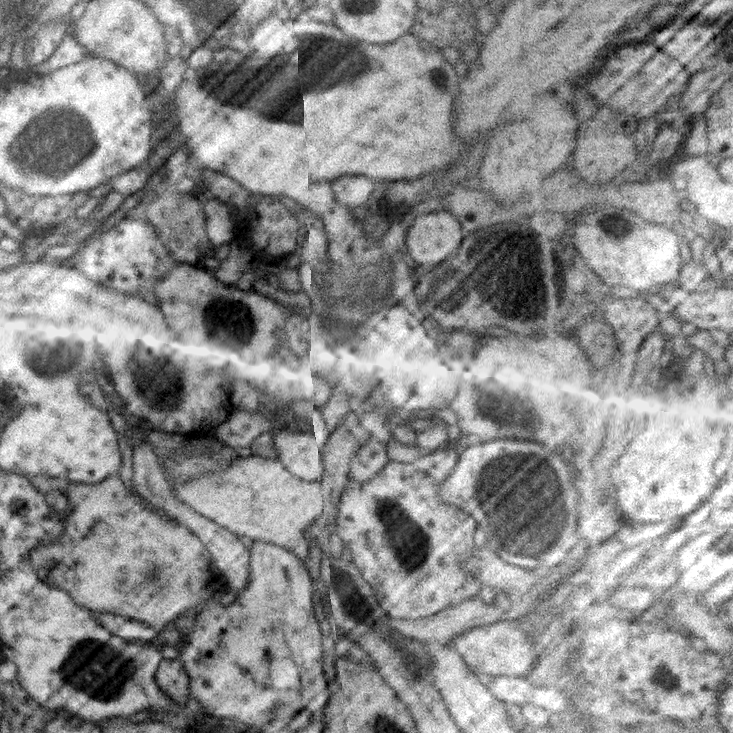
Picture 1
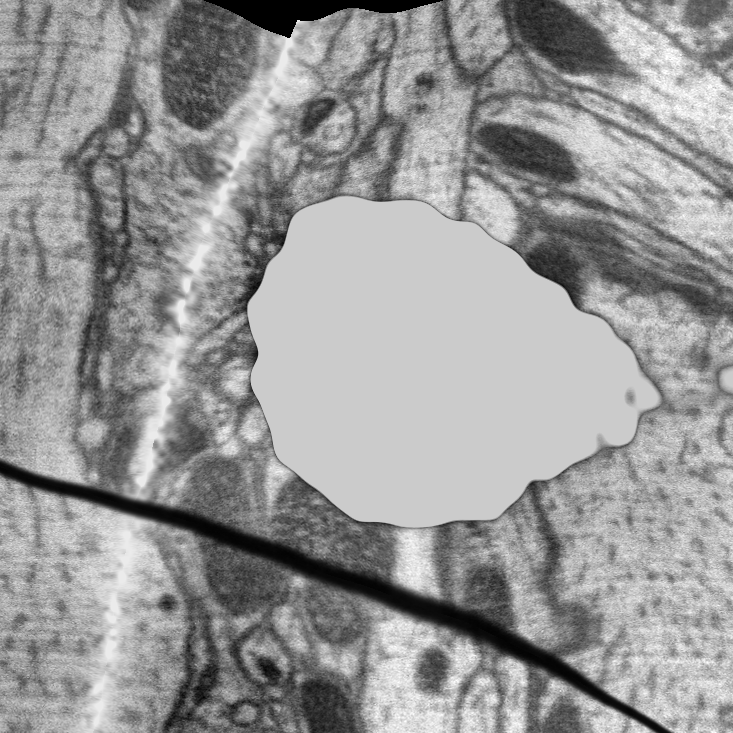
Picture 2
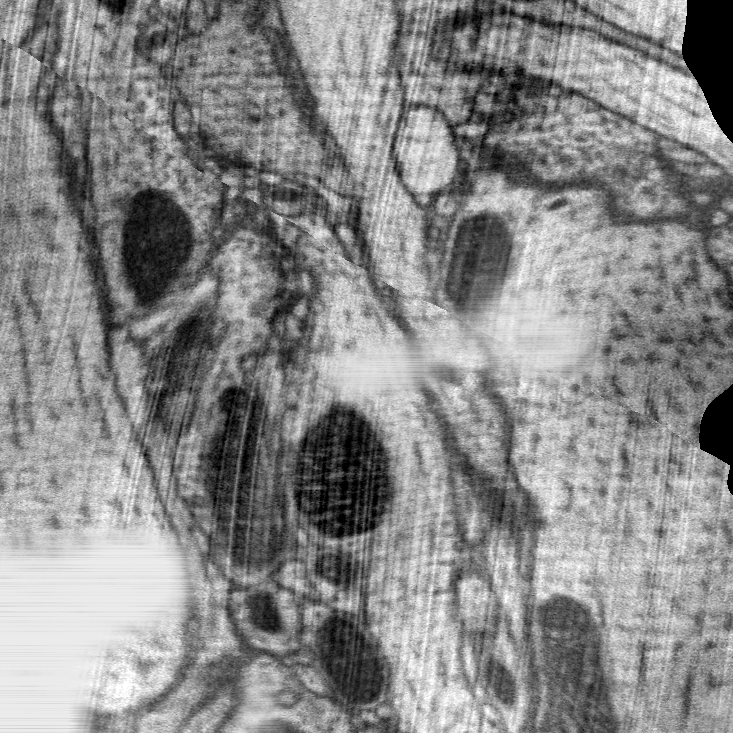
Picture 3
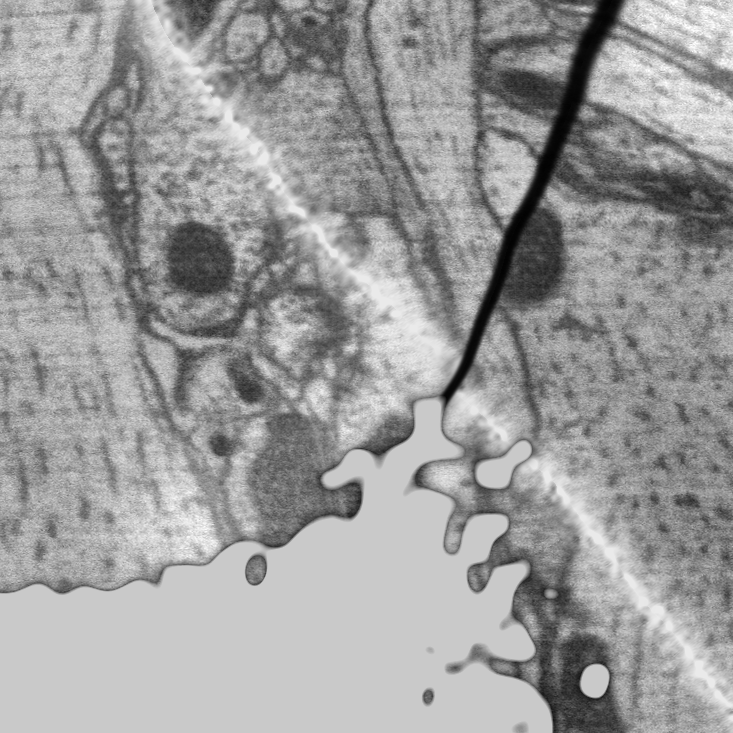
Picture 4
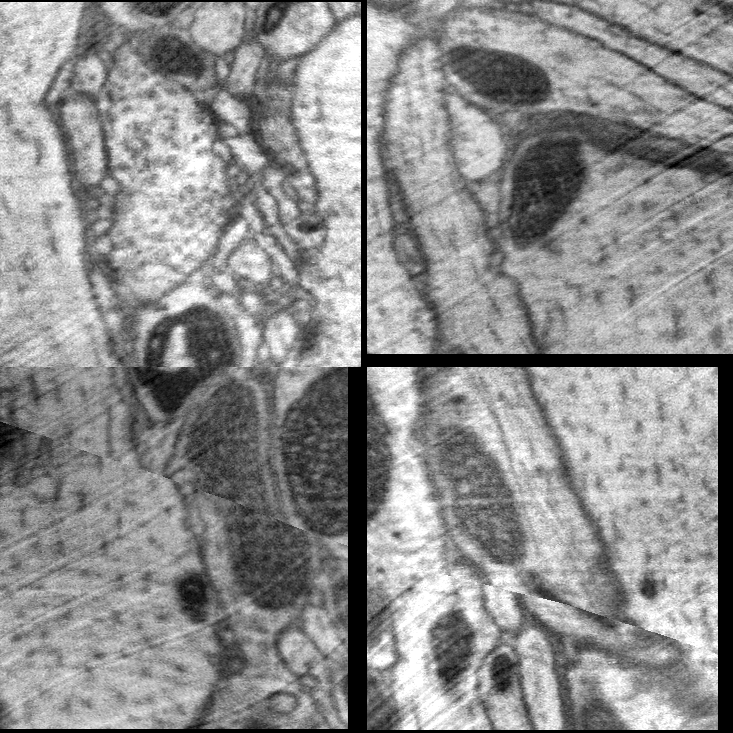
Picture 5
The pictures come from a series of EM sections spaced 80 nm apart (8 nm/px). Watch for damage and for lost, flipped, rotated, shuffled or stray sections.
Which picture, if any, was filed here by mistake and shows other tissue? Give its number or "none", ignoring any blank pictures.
1

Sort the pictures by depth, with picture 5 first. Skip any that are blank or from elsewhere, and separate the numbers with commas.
5, 2, 4, 3

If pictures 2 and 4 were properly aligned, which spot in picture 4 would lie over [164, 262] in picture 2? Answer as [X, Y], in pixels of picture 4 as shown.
[176, 208]

